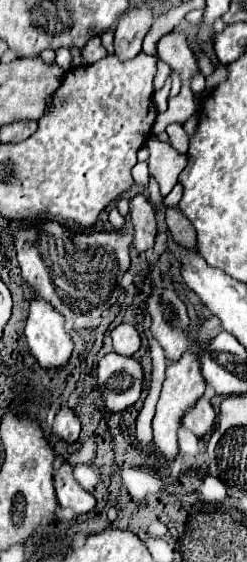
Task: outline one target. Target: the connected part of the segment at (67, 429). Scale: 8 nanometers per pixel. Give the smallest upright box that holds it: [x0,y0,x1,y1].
[53,408,81,444]

